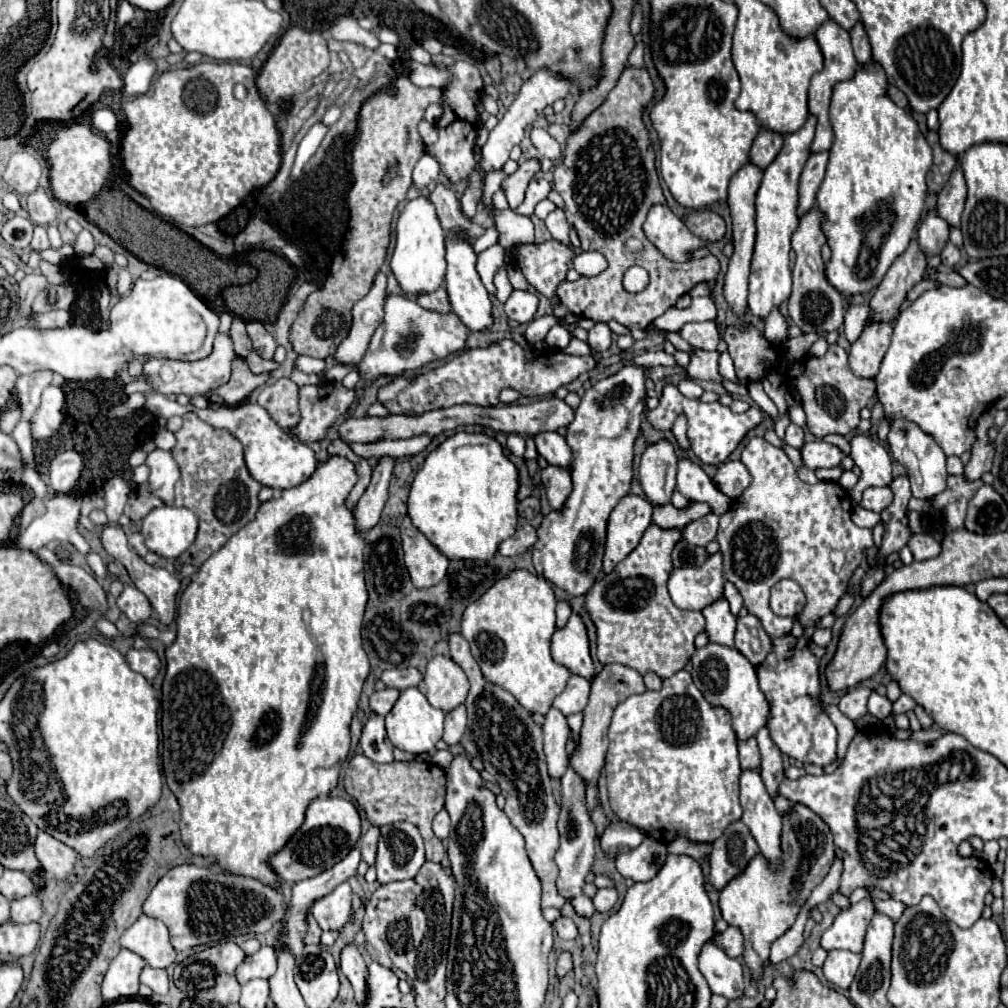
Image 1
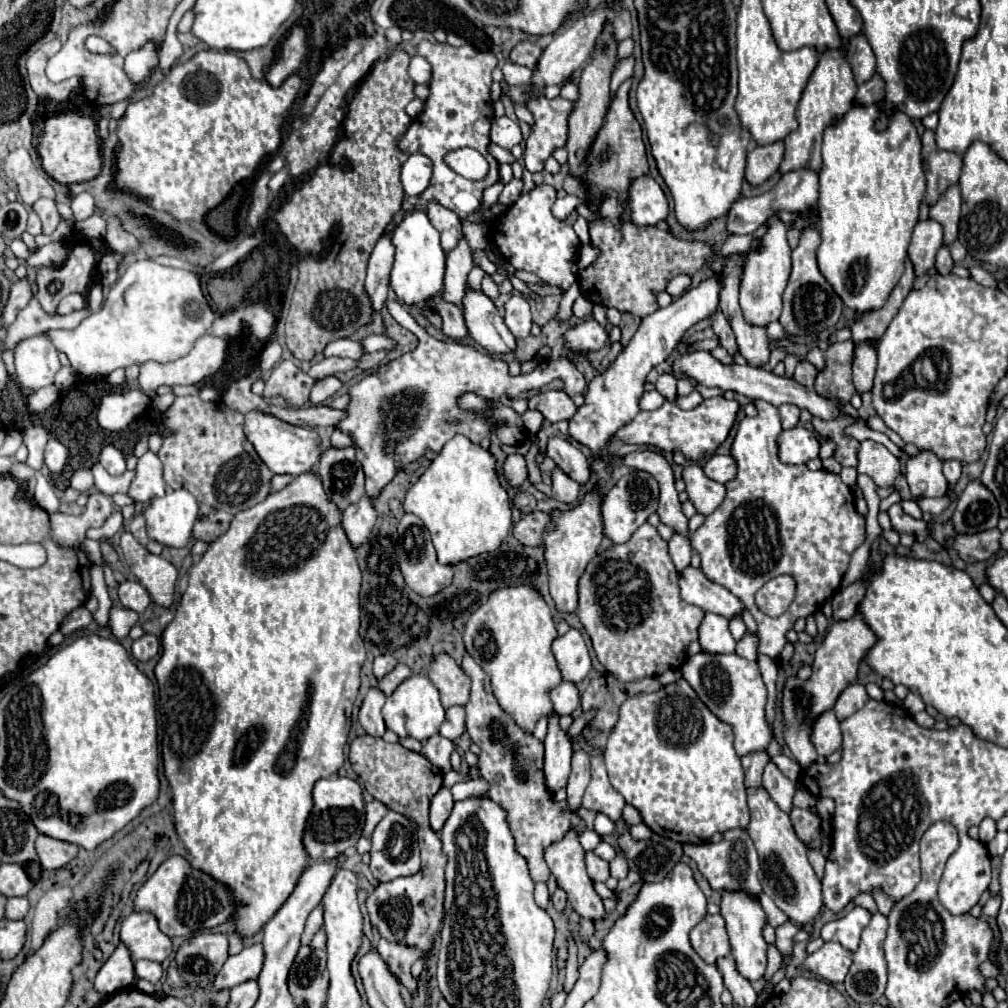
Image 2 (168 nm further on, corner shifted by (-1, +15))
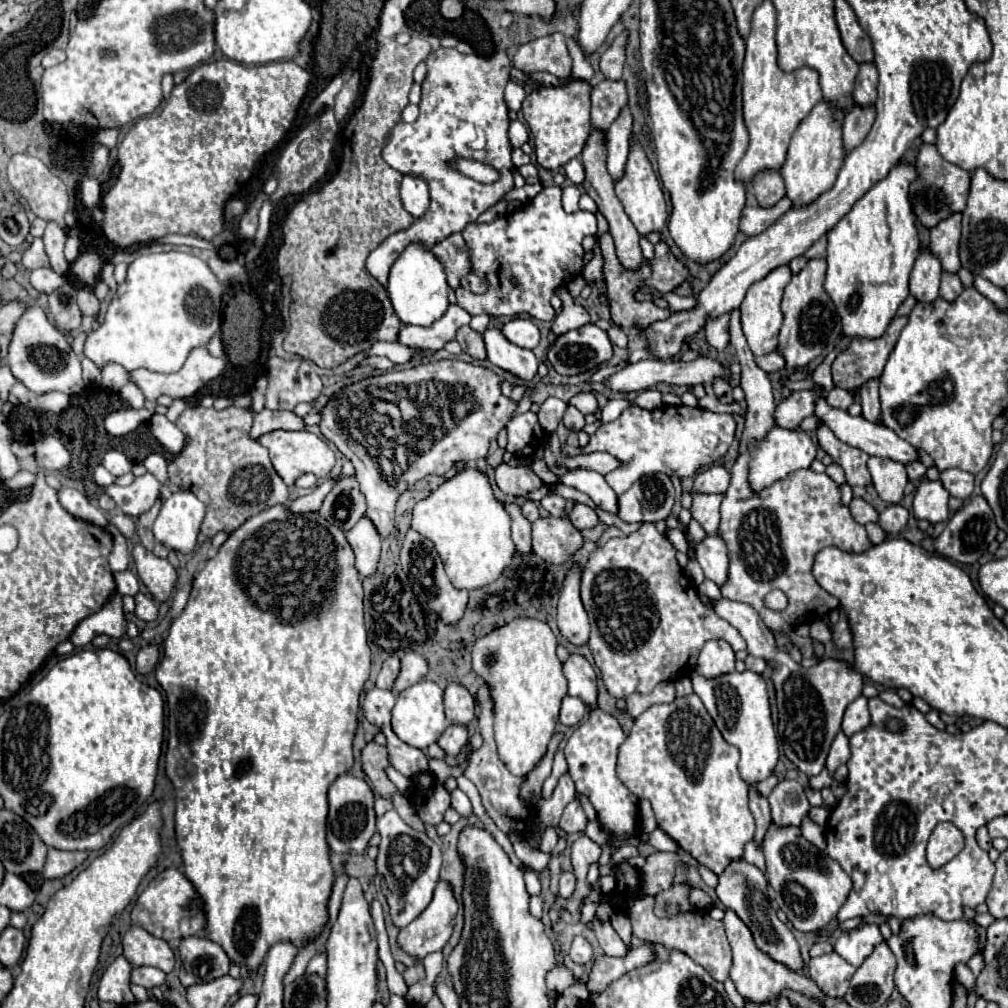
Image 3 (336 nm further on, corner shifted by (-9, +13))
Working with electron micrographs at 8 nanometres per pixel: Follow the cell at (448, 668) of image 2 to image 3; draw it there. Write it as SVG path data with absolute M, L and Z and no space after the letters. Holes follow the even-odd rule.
M448 684L444 692L444 706L446 706L446 718L452 724L468 726L474 720L476 702L462 684Z

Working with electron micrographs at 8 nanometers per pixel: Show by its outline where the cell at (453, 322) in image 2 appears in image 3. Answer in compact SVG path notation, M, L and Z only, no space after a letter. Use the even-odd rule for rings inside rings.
M462 326L462 328L458 330L458 334L456 334L456 340L460 342L462 350L464 350L468 356L472 356L472 358L478 360L478 362L486 360L484 340L482 340L482 336L480 336L478 332L474 332L470 326Z

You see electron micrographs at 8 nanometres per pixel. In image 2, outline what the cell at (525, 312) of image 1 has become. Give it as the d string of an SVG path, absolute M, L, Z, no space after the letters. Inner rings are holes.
M514 292L510 300L506 302L506 316L504 316L506 326L516 338L526 338L532 328L532 316L530 316L530 304L524 294Z

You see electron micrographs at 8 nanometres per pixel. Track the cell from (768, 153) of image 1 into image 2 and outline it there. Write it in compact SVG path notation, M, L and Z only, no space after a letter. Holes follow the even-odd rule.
M778 140L778 144L766 144L766 148L752 146L746 160L746 180L758 186L766 178L770 178L782 162L782 152L784 152L782 140Z

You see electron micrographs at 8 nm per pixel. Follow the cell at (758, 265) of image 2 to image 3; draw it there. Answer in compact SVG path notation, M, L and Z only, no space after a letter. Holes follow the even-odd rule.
M780 266L772 270L764 280L754 282L750 290L746 292L744 302L740 304L740 322L742 322L742 332L748 340L748 346L754 356L764 356L776 350L778 344L778 330L782 326L782 312L780 312L780 302L782 302L782 292L786 284L790 282L792 274L788 266Z

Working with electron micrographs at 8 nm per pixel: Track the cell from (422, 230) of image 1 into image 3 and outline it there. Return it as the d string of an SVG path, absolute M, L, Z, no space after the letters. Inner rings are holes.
M410 244L398 260L390 268L388 276L388 298L392 302L392 308L402 324L412 326L432 326L436 320L440 320L448 308L448 284L446 274L440 264L440 260L430 252L424 250L420 244Z

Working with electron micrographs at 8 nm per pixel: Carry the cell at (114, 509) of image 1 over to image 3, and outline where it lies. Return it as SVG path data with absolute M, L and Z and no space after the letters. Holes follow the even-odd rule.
M108 450L106 456L102 458L102 466L112 474L112 476L122 476L128 474L132 468L132 462L118 450Z

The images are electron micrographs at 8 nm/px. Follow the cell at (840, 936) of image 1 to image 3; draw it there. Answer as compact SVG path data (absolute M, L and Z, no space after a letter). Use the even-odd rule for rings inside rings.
M862 924L852 932L844 932L834 942L834 952L838 952L842 958L846 958L846 962L858 968L882 942L884 938L876 924Z

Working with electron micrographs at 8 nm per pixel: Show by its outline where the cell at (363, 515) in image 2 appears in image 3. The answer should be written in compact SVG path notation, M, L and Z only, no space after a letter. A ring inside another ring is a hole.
M364 516L360 522L346 534L348 544L356 554L356 568L360 576L372 576L378 568L380 558L380 534L376 532L374 524Z

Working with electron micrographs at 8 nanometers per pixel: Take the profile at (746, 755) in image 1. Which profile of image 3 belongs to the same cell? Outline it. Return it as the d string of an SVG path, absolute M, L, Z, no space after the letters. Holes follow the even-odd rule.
M750 786L750 812L754 814L754 820L756 820L756 834L754 834L754 840L758 842L758 846L762 846L762 838L770 826L770 806L768 806L768 800L760 794L756 794L754 786Z

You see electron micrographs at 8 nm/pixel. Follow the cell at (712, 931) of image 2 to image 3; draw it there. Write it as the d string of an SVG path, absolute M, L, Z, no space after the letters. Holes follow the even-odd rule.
M644 896L632 904L632 908L628 910L628 916L632 920L632 932L640 940L656 942L656 944L666 946L668 950L684 952L696 964L700 964L716 982L724 982L728 978L730 964L732 964L732 952L730 952L730 944L724 934L724 924L712 920L708 912L690 910L690 912L684 912L672 918L658 918L654 916L654 900L646 900Z

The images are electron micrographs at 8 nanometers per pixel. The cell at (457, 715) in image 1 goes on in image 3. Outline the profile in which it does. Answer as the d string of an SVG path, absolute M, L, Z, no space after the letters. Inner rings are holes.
M448 726L444 730L444 734L438 738L440 748L446 752L446 756L458 756L458 752L462 750L462 746L466 746L468 742L468 728L466 726Z

